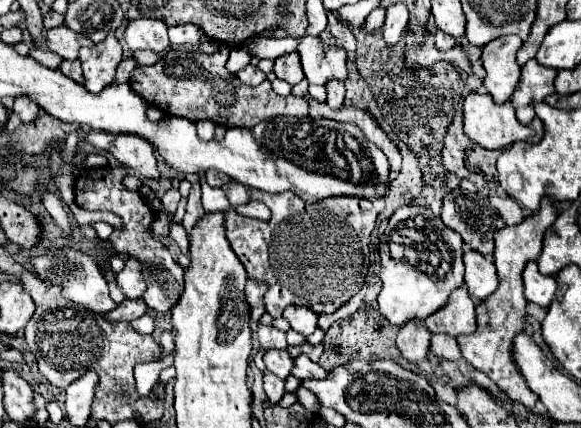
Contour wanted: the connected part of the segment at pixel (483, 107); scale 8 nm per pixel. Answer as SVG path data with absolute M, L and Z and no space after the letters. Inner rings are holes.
M470 93L464 99L464 133L476 141L480 147L486 149L506 149L510 147L514 141L526 141L530 137L530 143L538 143L544 137L544 129L542 129L542 121L538 117L534 117L534 121L530 125L522 125L518 123L516 115L514 115L514 107L510 101L498 105L492 101L492 97L488 93Z

